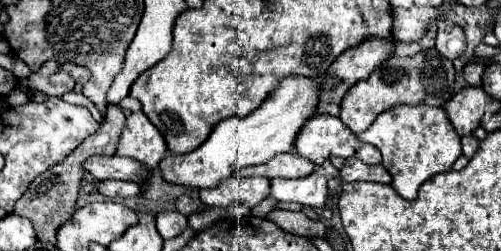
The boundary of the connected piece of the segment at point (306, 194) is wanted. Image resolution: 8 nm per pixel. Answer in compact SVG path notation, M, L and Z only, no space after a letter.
M331 161L315 167L309 177L301 179L271 179L271 195L277 201L295 201L309 207L323 207L329 195L327 181L337 177L339 171Z

